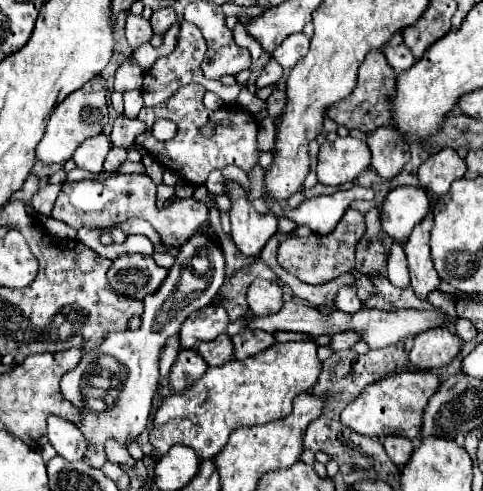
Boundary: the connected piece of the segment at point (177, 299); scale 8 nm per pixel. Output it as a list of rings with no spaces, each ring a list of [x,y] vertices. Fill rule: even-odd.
[[[206,221],[180,247],[176,255],[176,263],[168,269],[168,279],[164,279],[160,291],[144,299],[144,313],[140,315],[142,325],[138,331],[120,331],[106,335],[100,347],[92,349],[90,353],[84,353],[78,367],[62,377],[60,381],[62,395],[72,405],[82,409],[80,429],[88,439],[86,459],[92,467],[100,469],[106,463],[106,453],[104,453],[106,439],[114,437],[126,445],[130,439],[136,439],[140,431],[144,431],[148,413],[152,409],[152,397],[158,389],[158,379],[160,379],[158,361],[166,339],[178,335],[184,319],[188,319],[192,311],[210,305],[210,301],[222,287],[226,279],[224,251],[216,243],[216,239],[212,239],[212,235],[214,235],[214,227],[210,225],[210,221]],[[196,255],[204,255],[210,261],[208,273],[202,275],[192,267],[192,259]],[[186,271],[192,273],[190,281],[182,281],[182,275]]]

